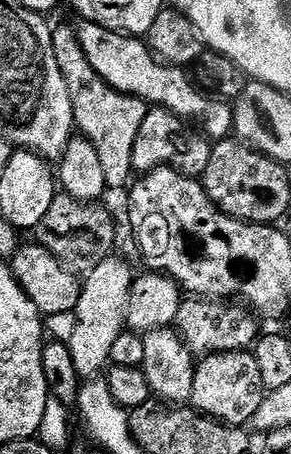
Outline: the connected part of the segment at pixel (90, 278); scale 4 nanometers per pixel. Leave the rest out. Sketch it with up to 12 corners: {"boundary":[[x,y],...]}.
{"boundary":[[117,258],[84,276],[68,344],[85,381],[110,366],[135,271]]}

